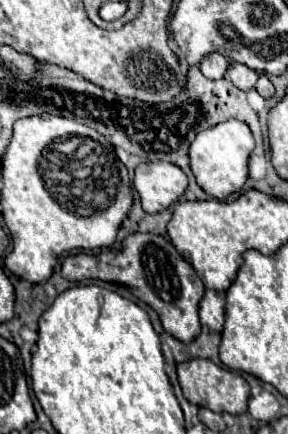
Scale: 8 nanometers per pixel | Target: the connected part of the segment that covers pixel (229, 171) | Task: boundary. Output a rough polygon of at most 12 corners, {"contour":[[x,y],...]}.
{"contour":[[229,119],[189,149],[199,187],[217,199],[249,179],[253,133]]}

